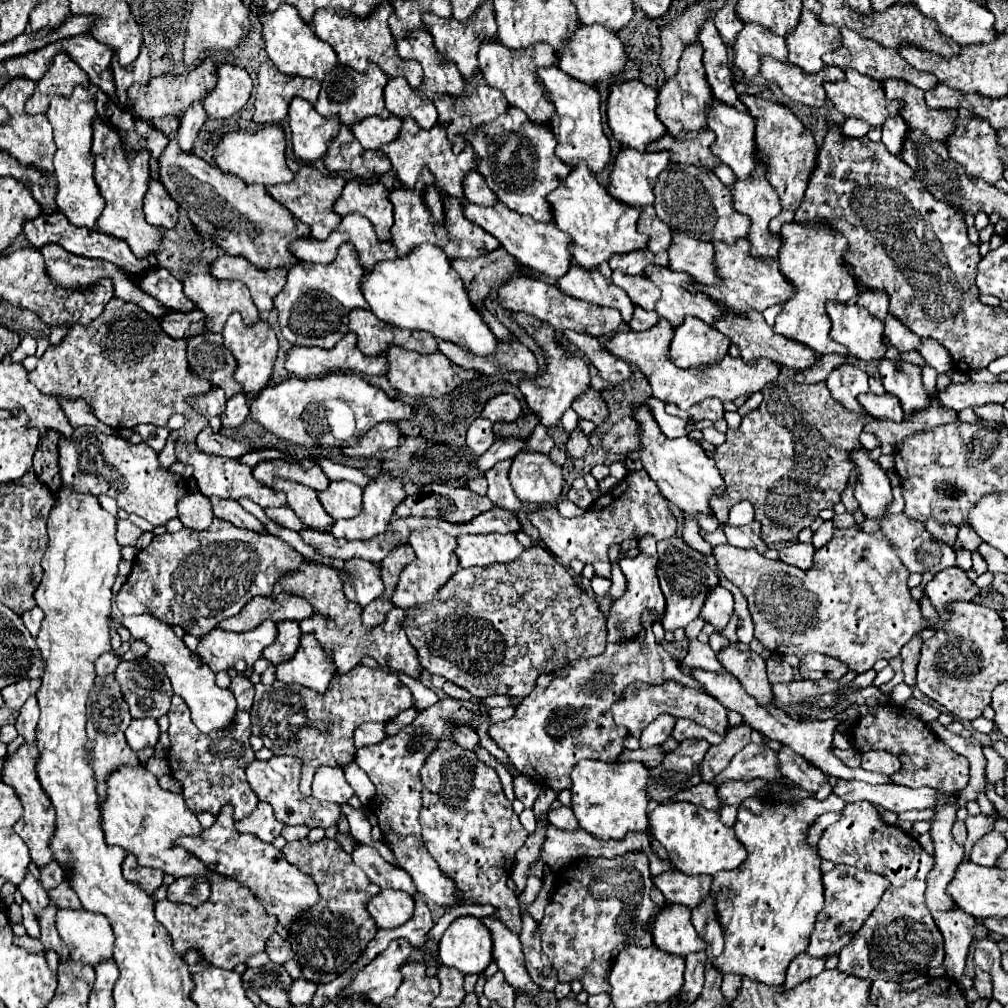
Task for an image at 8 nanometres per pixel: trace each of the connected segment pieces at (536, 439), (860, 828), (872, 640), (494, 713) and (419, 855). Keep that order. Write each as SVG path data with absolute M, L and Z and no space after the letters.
M538 424L538 428L532 432L532 436L528 438L528 444L524 450L536 450L536 452L544 452L548 454L554 448L554 440L548 428L544 428L542 424Z
M854 802L846 804L842 816L836 824L828 826L818 842L818 854L822 860L830 860L834 864L850 864L858 870L878 872L890 880L890 888L884 892L880 904L868 916L864 926L852 938L848 946L840 952L838 970L844 974L852 974L866 980L892 980L892 982L908 982L918 976L926 976L928 970L942 966L944 962L944 938L932 920L930 910L924 906L924 890L926 890L926 876L934 866L934 858L922 850L922 846L898 826L886 826L880 820L878 810L868 802Z
M858 526L836 530L832 540L816 550L816 566L812 566L812 570L798 570L780 560L768 560L756 550L740 550L730 544L714 546L712 556L716 558L718 570L738 586L746 598L754 622L754 638L776 654L794 654L802 658L808 652L818 652L838 658L848 670L862 674L878 660L898 656L902 646L926 626L920 616L920 604L910 596L910 588L906 586L910 572L900 558L896 558L892 542L884 538L882 530L864 532Z
M506 706L506 708L492 708L488 710L488 720L494 724L498 720L508 720L514 714L514 706Z
M444 698L432 708L422 710L418 718L412 724L404 726L396 736L386 736L380 744L360 748L354 758L356 764L368 774L368 778L376 786L376 794L370 800L370 810L376 814L378 826L384 834L382 840L394 852L398 866L412 876L420 894L424 894L428 900L436 902L438 906L450 906L450 908L458 906L464 900L464 896L460 894L460 890L456 890L454 882L440 870L436 860L428 854L422 842L418 814L422 808L420 768L436 748L438 738L448 736L452 740L452 732L450 732L452 720L456 724L470 724L472 714L466 708L462 708L458 700Z

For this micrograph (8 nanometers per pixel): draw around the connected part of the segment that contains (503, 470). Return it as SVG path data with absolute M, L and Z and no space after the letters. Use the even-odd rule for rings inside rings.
M510 460L498 462L492 466L488 472L484 472L484 478L488 480L488 498L494 502L494 506L508 508L510 512L516 514L520 508L520 500L516 498L510 482L508 482L508 470L510 470Z

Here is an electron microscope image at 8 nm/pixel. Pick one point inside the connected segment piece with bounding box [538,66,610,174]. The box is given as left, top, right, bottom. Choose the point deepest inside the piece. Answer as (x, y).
(577, 125)

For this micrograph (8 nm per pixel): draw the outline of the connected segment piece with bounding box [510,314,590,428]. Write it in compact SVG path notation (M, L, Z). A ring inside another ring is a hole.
M510 314L510 318L514 322L518 322L526 334L530 338L536 340L536 344L542 348L544 358L546 358L546 368L542 374L534 376L534 378L522 378L518 382L520 392L524 394L530 410L540 418L540 422L544 426L554 426L560 422L564 410L570 408L572 400L578 398L578 394L586 392L590 388L590 376L588 376L588 366L580 356L572 356L564 350L564 346L558 344L556 340L556 332L552 330L552 326L544 326L544 322L540 322L538 318L532 318L530 314Z

